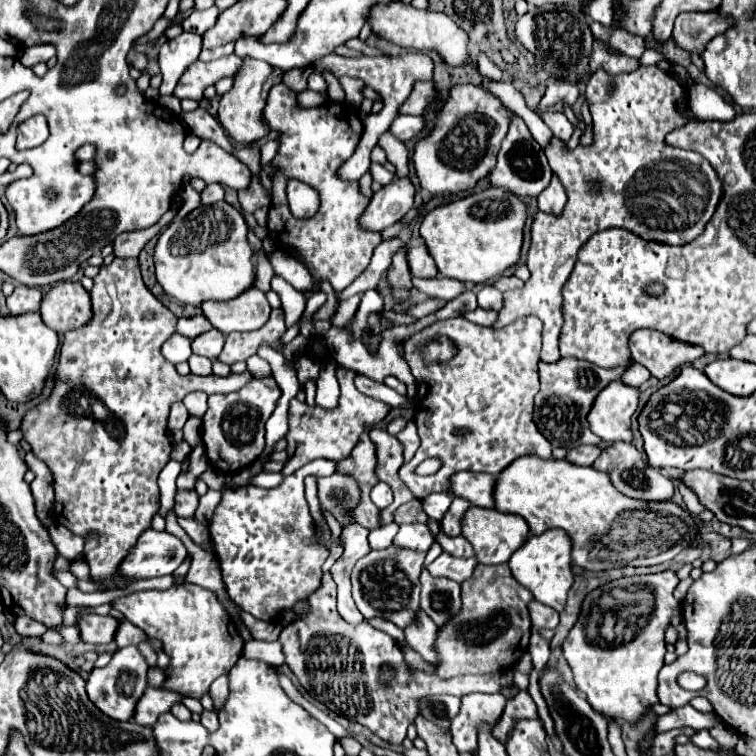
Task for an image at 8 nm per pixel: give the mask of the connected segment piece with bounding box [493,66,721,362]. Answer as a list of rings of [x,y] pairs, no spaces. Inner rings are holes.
[[[641,66],[629,74],[611,76],[605,70],[597,70],[587,82],[587,102],[593,114],[593,130],[595,142],[591,146],[579,146],[575,150],[567,150],[567,144],[553,138],[549,148],[545,148],[551,170],[561,178],[561,184],[567,190],[567,206],[561,216],[551,216],[537,212],[531,226],[531,248],[527,254],[527,268],[531,278],[523,288],[505,294],[505,306],[497,316],[493,328],[503,328],[515,322],[521,316],[537,316],[543,322],[543,362],[557,362],[559,356],[559,334],[563,326],[561,314],[561,288],[569,280],[573,266],[577,262],[579,248],[599,230],[607,228],[631,228],[633,234],[643,240],[655,240],[663,244],[689,244],[695,240],[711,220],[719,198],[721,198],[721,180],[717,178],[711,164],[701,158],[697,152],[671,148],[663,142],[665,134],[673,128],[679,128],[689,122],[687,112],[687,92],[685,88],[669,76],[659,66]]]

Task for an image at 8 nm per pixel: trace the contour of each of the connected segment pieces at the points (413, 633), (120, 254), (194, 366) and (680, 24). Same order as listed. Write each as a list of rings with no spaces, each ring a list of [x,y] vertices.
[[[421,610],[421,614],[417,614],[417,622],[413,622],[413,626],[407,626],[403,632],[405,632],[407,644],[415,652],[419,652],[429,664],[437,662],[437,652],[435,652],[437,626],[433,626],[433,620],[423,610]]]
[[[169,210],[155,226],[151,228],[145,228],[145,230],[135,230],[135,232],[125,232],[121,236],[117,236],[117,240],[113,242],[113,256],[115,258],[135,258],[141,248],[155,236],[159,234],[159,230],[163,226],[167,226],[173,218],[175,218],[175,210]]]
[[[193,354],[193,356],[189,358],[189,366],[191,366],[191,372],[193,372],[193,374],[203,374],[203,376],[207,376],[207,374],[211,374],[213,362],[211,362],[209,358],[205,358],[205,356]]]
[[[685,12],[677,16],[673,38],[681,48],[701,54],[705,42],[709,42],[715,34],[721,34],[731,22],[733,22],[731,18],[723,18],[717,12],[709,12],[709,14]]]

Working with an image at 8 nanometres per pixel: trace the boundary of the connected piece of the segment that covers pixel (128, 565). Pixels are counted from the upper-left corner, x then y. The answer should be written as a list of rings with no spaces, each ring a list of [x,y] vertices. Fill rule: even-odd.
[[[149,528],[141,534],[133,550],[129,550],[129,556],[125,556],[117,572],[125,578],[127,588],[135,580],[173,574],[187,555],[186,547],[177,536]]]

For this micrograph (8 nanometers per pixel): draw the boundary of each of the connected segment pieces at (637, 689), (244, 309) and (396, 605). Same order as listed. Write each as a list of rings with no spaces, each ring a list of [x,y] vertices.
[[[673,570],[659,574],[643,574],[611,580],[595,590],[591,590],[583,604],[575,626],[569,630],[563,642],[563,656],[573,670],[575,686],[585,694],[587,702],[607,718],[637,722],[651,704],[657,704],[657,674],[663,666],[665,656],[665,630],[673,616],[679,616],[679,602],[673,596],[679,584]]]
[[[249,288],[245,294],[229,302],[203,302],[201,310],[213,328],[223,334],[259,330],[271,314],[271,306],[259,288]]]
[[[387,546],[383,550],[371,550],[353,566],[351,584],[353,584],[353,600],[359,608],[359,612],[371,620],[375,616],[387,618],[399,628],[405,628],[413,622],[415,612],[419,610],[419,574],[423,570],[425,552],[399,548],[399,546]]]

